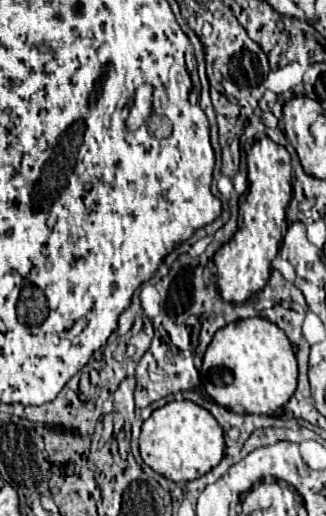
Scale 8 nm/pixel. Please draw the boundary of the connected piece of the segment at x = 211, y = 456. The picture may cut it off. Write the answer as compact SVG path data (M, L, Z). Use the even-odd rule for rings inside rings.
M170 401L142 425L140 455L148 467L174 483L188 483L212 471L224 457L224 431L218 421L192 401Z

